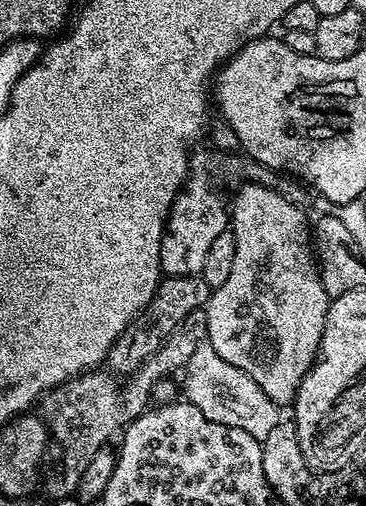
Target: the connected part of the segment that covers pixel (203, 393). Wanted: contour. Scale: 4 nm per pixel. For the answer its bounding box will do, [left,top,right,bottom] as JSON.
[182,340,281,440]

